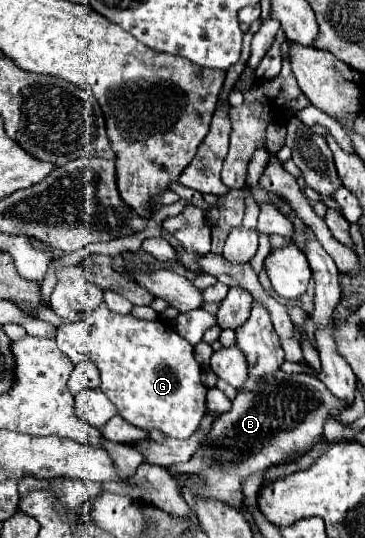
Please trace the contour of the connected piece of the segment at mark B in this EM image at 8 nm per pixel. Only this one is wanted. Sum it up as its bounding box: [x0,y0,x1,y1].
[169,371,345,507]

